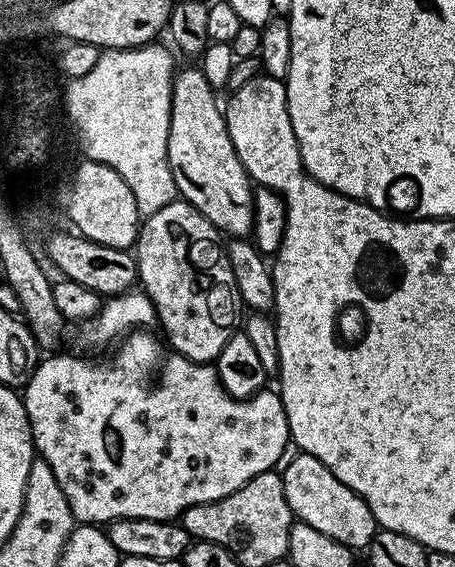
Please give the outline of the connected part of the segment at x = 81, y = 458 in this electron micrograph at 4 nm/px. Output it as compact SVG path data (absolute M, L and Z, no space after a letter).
M147 329L132 331L130 335L126 336L126 338L114 348L114 350L116 349L115 356L113 356L112 359L105 360L104 363L94 363L91 359L78 359L75 355L55 355L59 353L48 354L51 356L49 356L47 360L44 358L42 362L36 366L35 370L31 372L30 379L27 380L25 386L22 388L21 398L23 400L23 408L27 410L27 419L31 422L31 441L34 450L38 452L45 462L47 462L49 469L53 469L53 477L57 477L57 485L61 485L61 493L65 493L65 497L69 501L71 516L80 524L110 525L117 519L148 519L149 521L161 521L162 523L178 520L183 512L189 510L193 505L201 505L202 503L208 503L209 501L217 501L221 497L225 497L229 493L241 489L241 485L245 485L250 479L257 477L257 473L265 473L266 471L272 470L275 462L281 456L282 450L285 449L287 441L291 438L289 421L285 417L285 405L281 401L278 390L271 389L271 391L269 391L269 389L262 389L256 392L255 395L249 396L247 399L235 399L226 391L225 385L222 384L219 379L219 374L212 364L189 361L184 355L171 353L168 354L168 359L159 367L159 343L150 335L151 333L152 332Z

